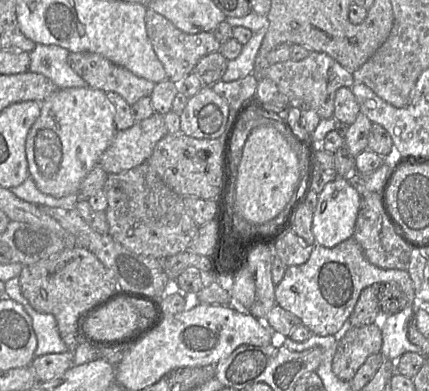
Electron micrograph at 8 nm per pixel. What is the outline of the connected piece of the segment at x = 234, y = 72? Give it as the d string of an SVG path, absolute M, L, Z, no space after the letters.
M260 29L257 32L252 33L251 39L243 45L239 56L228 61L226 71L220 82L232 82L252 75L255 59L262 45L266 29Z

